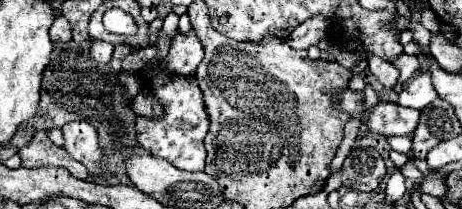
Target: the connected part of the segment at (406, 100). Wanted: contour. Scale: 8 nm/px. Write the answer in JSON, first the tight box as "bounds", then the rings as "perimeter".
{"bounds":[398,71,436,109],"perimeter":[[[420,71],[410,83],[408,87],[404,87],[400,91],[398,97],[398,105],[402,107],[410,107],[410,109],[424,109],[428,103],[432,103],[436,99],[436,91],[432,87],[432,79],[428,71]]]}

